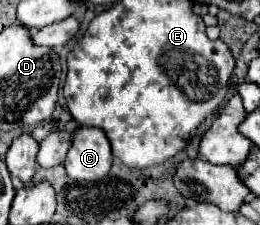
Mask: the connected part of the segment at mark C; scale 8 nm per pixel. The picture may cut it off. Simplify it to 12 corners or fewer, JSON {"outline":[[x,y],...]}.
{"outline":[[75,127],[65,159],[75,181],[99,181],[113,163],[107,135]]}

